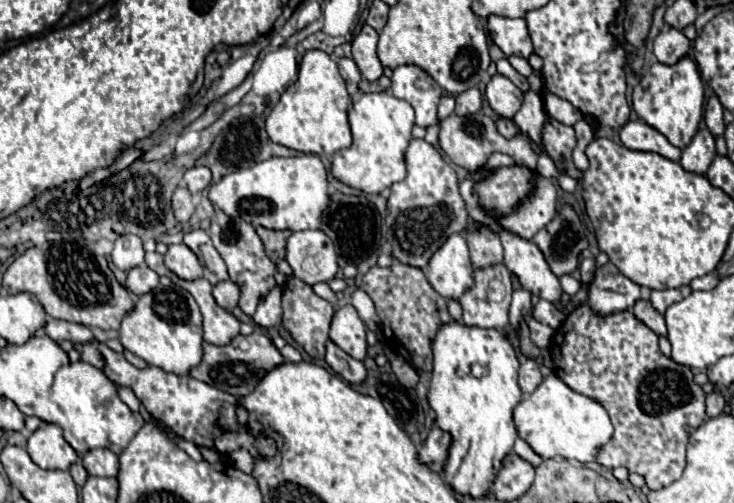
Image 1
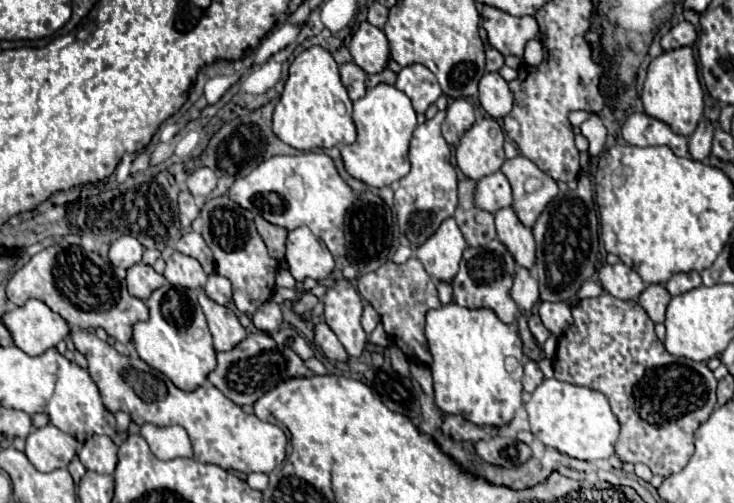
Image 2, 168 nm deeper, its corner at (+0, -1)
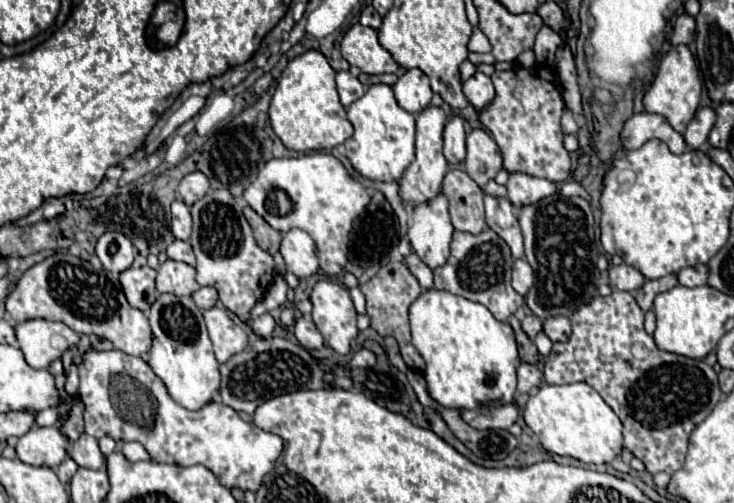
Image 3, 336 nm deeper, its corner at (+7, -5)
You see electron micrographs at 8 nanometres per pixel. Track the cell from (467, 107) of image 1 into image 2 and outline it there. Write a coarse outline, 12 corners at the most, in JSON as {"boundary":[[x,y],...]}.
{"boundary":[[466,99],[446,109],[444,139],[456,147],[474,123],[474,109]]}

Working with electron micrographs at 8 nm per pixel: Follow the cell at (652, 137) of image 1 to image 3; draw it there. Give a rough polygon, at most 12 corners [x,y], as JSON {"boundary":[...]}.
{"boundary":[[639,113],[625,121],[621,143],[639,149],[661,139],[675,155],[687,151],[683,135],[661,115]]}

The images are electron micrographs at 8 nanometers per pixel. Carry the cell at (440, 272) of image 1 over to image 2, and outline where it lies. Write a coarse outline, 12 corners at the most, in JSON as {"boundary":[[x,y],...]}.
{"boundary":[[454,217],[416,249],[434,279],[452,281],[466,241]]}

